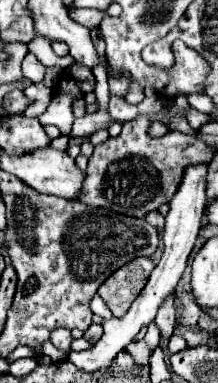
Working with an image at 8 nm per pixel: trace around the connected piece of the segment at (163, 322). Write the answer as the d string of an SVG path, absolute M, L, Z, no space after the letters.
M170 295L164 305L158 309L156 315L156 325L160 329L160 339L170 339L174 329L176 329L176 313L174 313L174 305L172 305L174 295Z

